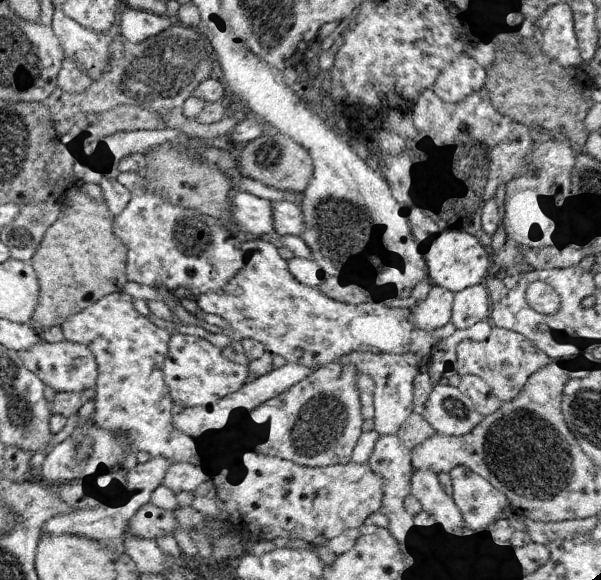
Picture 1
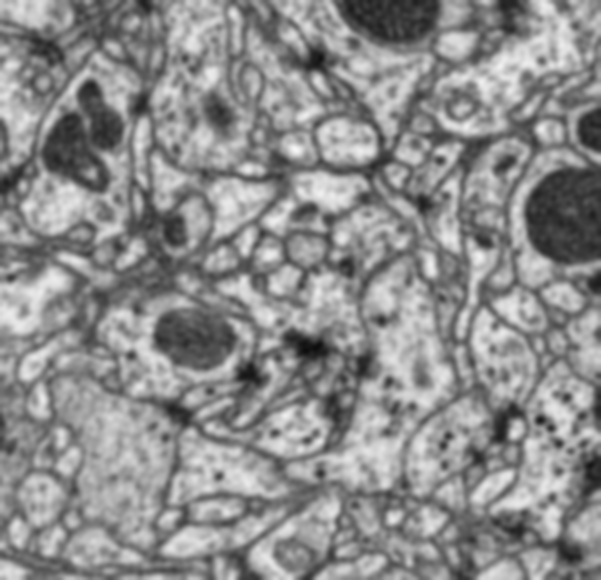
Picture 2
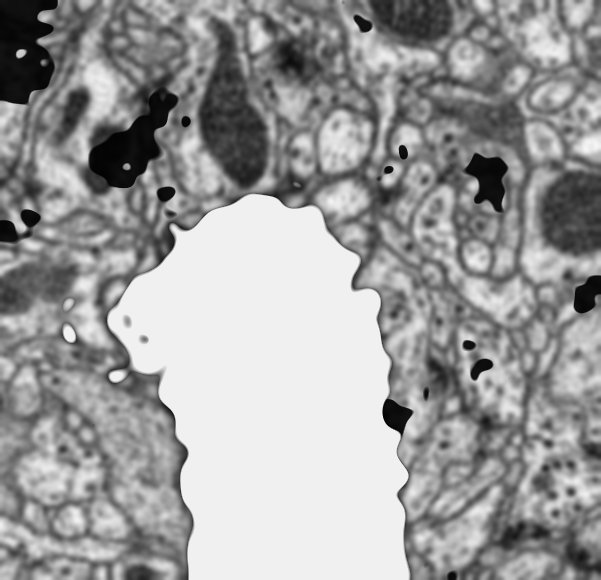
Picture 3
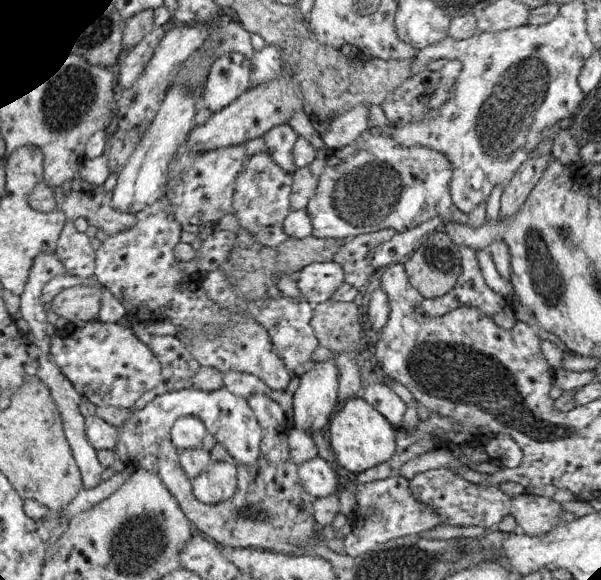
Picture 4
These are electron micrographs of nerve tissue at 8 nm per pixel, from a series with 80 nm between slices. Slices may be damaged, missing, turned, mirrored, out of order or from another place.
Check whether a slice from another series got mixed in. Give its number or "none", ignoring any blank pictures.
none

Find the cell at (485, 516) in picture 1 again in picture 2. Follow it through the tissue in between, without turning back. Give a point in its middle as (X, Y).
(565, 296)

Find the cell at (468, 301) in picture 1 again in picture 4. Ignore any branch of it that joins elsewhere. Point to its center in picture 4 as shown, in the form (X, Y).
(317, 477)

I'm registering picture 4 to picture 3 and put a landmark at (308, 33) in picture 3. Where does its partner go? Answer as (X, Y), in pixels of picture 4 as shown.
(469, 481)

